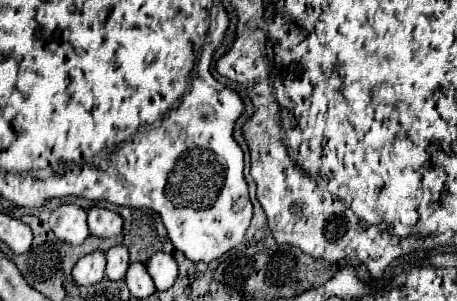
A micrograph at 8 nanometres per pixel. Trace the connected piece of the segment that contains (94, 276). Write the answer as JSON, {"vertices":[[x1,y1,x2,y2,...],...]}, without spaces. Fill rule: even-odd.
{"vertices":[[102,251,84,255,84,257,76,263,76,267,72,269,72,277,74,277,76,283,80,283,80,285,100,283,100,281,104,279,104,265,106,265,106,259,104,259,104,253,102,253]]}

